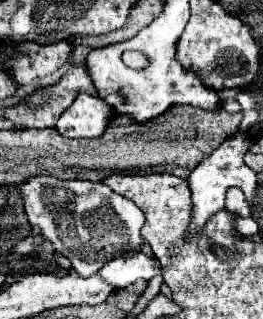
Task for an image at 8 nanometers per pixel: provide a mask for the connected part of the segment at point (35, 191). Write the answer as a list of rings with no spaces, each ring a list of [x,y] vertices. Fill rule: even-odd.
[[[33,176],[21,184],[21,196],[23,196],[23,204],[25,204],[29,224],[37,232],[41,232],[43,238],[47,238],[59,254],[69,258],[73,270],[81,278],[95,276],[109,260],[113,260],[125,252],[131,252],[131,250],[137,252],[143,244],[143,236],[139,232],[143,222],[145,222],[143,212],[131,200],[115,194],[109,186],[105,186],[101,182],[61,180],[55,176]]]

